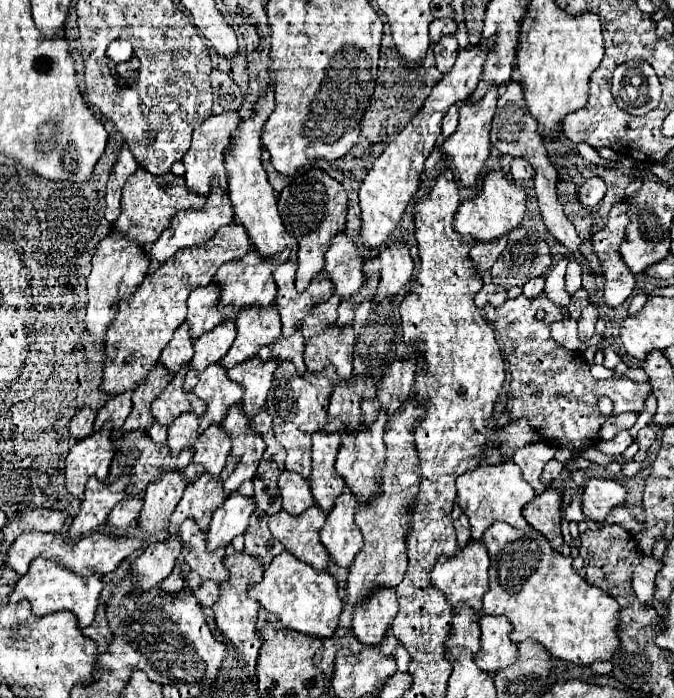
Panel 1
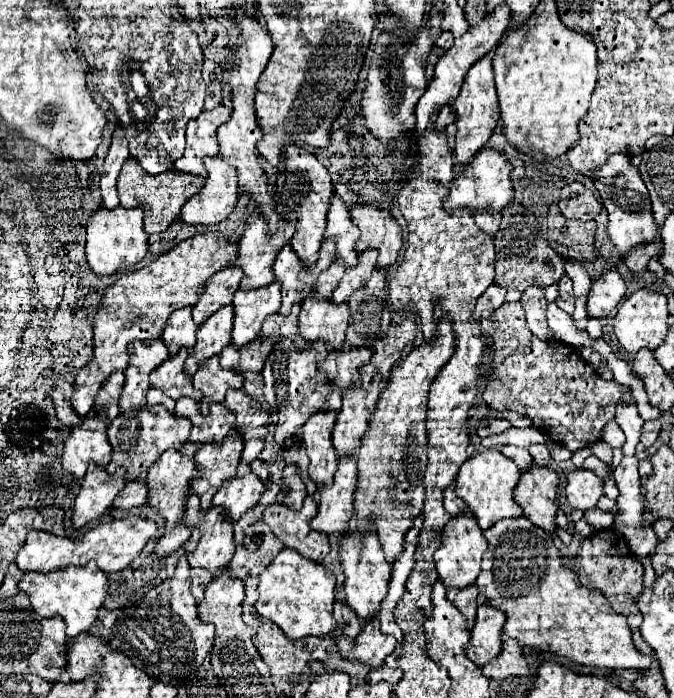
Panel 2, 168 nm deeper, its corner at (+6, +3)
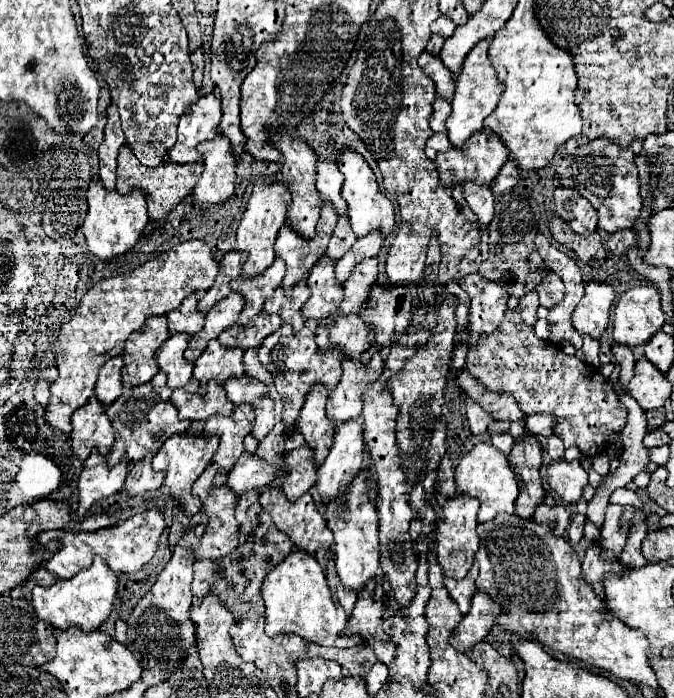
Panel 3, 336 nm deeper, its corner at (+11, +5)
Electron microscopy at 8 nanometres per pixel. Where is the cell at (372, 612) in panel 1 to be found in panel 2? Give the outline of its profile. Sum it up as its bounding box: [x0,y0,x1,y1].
[341,530,391,618]

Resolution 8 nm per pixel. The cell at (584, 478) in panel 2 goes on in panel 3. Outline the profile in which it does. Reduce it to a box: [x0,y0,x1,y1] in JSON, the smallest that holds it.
[546,460,588,504]

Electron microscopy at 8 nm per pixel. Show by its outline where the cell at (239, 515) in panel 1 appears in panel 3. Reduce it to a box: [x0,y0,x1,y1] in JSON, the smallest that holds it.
[226,454,278,496]

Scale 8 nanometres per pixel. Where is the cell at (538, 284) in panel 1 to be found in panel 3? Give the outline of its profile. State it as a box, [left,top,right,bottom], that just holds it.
[518,292,538,324]

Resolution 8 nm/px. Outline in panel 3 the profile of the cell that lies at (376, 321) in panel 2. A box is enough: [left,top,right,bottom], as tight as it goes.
[340,258,378,314]

